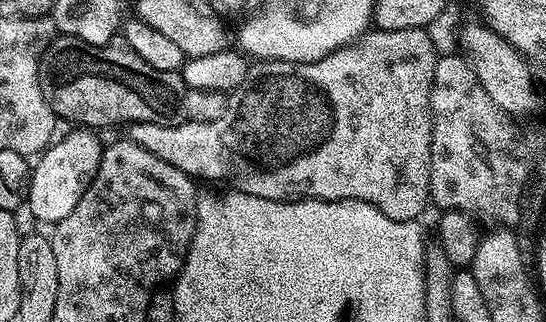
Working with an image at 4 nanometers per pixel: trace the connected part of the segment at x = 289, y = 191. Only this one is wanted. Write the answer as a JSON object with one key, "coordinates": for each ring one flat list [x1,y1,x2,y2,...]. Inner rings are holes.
{"coordinates":[[426,28,422,29,402,29,401,31,389,31,388,29,375,29,368,31,355,41,350,41,348,45,342,45,341,48,335,49,329,55,325,55,316,61,265,61,260,60,258,63,252,64,247,71,247,77,239,84,237,88,228,96,225,113,219,119,212,121,193,121,184,120,184,125,180,123,172,123,169,125,158,125,157,123,137,123,131,125,129,129,130,140,136,141,141,147,145,147,145,151,153,151,153,155,157,155,157,159,165,159,165,163,169,163,173,167,177,167,181,172,186,173,192,179,203,181,224,181,224,186,230,187,234,192,244,193,245,195,257,195,261,199,273,199,274,201,364,201,373,207,377,207,377,211,381,211,381,215,389,215,389,219,394,221,414,221,422,218,423,208,429,205,431,201,431,84,433,83,433,71,435,70,435,62,437,54,435,44,431,41,430,32]]}

